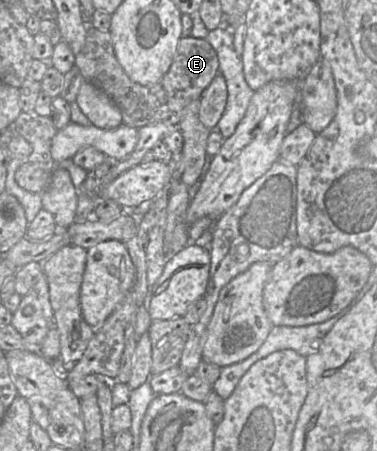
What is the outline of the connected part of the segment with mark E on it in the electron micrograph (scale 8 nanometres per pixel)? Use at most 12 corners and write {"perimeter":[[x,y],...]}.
{"perimeter":[[87,28],[74,66],[138,129],[178,125],[217,75],[205,39],[181,37],[154,85],[133,82],[110,33]]}

